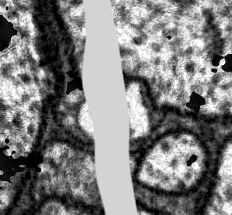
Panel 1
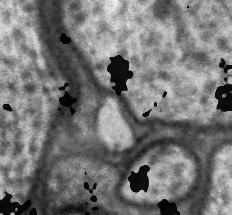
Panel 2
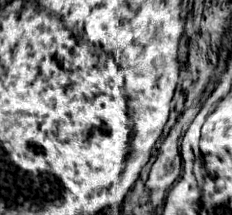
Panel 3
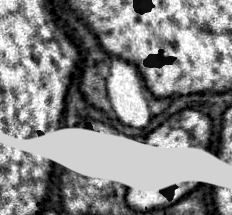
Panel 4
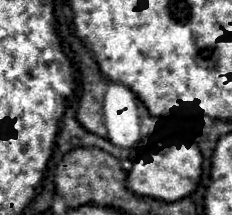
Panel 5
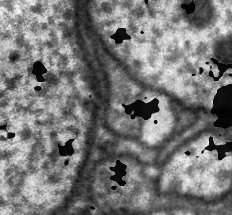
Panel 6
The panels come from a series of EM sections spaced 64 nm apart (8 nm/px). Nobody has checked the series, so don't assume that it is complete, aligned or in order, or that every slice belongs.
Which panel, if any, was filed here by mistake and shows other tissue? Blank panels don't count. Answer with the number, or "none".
3

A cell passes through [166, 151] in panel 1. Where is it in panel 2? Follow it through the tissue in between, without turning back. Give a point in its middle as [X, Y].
[167, 171]

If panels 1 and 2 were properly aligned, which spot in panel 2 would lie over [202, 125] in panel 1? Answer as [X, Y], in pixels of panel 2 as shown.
[191, 137]

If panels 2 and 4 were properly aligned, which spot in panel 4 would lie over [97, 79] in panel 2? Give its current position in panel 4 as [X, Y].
[108, 47]

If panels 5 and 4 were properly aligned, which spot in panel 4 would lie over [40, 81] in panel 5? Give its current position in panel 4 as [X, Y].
[43, 61]

